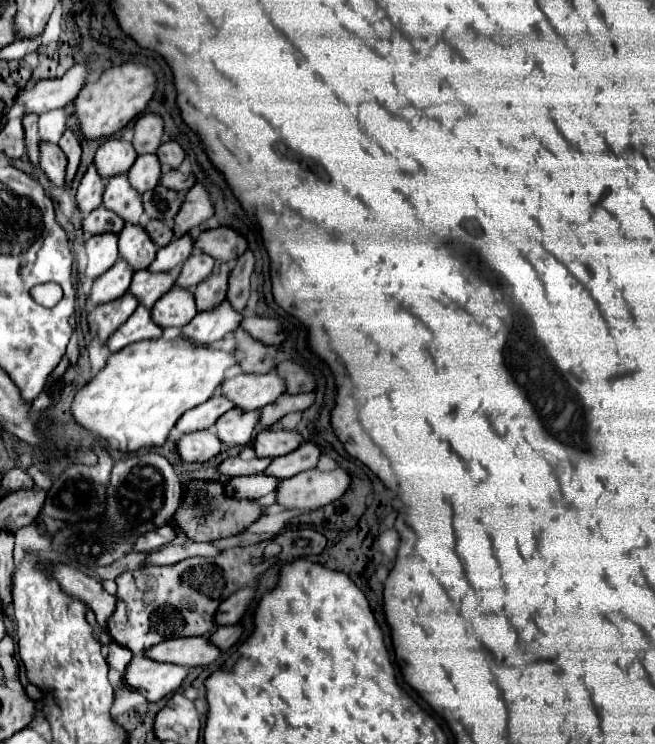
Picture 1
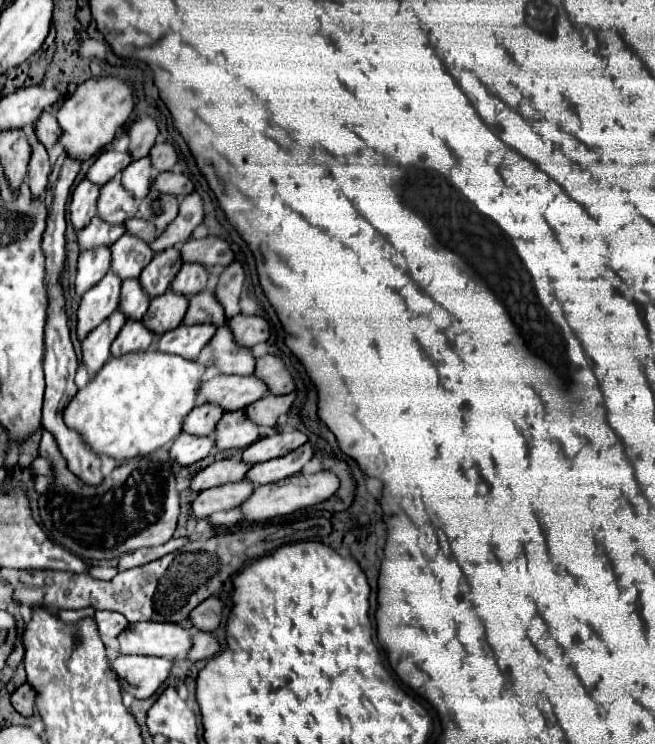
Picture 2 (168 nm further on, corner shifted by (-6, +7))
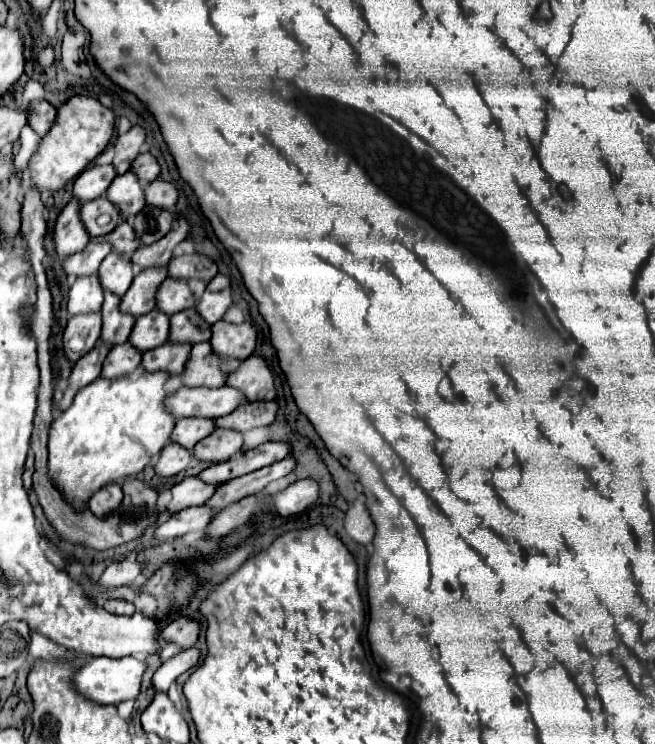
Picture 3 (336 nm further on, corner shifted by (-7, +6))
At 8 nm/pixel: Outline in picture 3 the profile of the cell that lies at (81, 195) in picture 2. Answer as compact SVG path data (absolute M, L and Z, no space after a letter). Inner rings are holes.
M72 199L56 221L52 239L54 239L54 249L60 259L74 255L76 251L82 251L90 241L84 225L80 221L78 209L80 209L80 201Z

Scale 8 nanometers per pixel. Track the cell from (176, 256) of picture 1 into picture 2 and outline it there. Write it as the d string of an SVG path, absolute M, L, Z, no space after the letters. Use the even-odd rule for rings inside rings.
M173 246L173 248L167 248L163 252L157 252L139 276L139 280L143 282L143 290L151 298L163 294L169 288L175 274L179 272L181 264L183 264L183 258L181 258L179 248Z

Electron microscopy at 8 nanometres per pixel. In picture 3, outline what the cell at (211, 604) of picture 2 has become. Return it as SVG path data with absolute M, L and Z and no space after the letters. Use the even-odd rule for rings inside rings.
M178 617L176 621L172 621L170 625L166 625L166 627L162 629L160 637L162 637L166 643L178 645L180 649L190 649L190 647L196 645L198 631L200 631L200 625L198 625L196 621Z

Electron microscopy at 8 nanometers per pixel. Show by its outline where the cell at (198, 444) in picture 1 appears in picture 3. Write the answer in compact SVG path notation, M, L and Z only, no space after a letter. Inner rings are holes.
M168 443L162 451L158 461L154 463L154 471L160 477L172 477L176 473L180 473L182 469L188 467L188 463L192 461L192 453L184 447L180 447L178 443Z

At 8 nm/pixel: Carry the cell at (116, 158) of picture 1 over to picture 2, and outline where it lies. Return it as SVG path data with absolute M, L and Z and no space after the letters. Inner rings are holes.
M115 148L103 150L103 152L97 156L95 164L89 168L87 178L89 178L91 182L103 186L103 184L109 182L113 176L119 176L119 174L127 168L127 164L131 164L131 162L133 162L133 158L131 158L129 150L125 150L125 152L119 152L119 150L115 150Z

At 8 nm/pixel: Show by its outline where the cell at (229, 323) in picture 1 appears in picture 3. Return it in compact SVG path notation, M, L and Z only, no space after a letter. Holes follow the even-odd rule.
M166 341L164 345L142 353L140 367L148 373L168 371L170 375L180 375L184 371L184 363L188 355L190 355L190 345L178 345Z

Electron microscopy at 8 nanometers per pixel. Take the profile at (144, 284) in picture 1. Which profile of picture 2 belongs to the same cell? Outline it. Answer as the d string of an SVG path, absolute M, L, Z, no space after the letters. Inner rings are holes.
M131 278L121 286L121 302L119 308L127 314L127 318L141 320L149 308L151 298L145 294L139 278Z

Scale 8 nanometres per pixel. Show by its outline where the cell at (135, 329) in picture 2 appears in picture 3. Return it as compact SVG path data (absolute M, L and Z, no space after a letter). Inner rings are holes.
M130 343L116 345L106 355L100 377L104 377L104 379L126 377L140 365L140 361L142 361L142 353L138 349L134 349Z

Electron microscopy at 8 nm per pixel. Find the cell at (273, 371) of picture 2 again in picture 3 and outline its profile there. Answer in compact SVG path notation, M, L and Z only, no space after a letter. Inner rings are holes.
M250 355L240 363L238 369L230 371L228 385L244 391L246 401L272 401L276 397L274 377L266 361L258 355Z

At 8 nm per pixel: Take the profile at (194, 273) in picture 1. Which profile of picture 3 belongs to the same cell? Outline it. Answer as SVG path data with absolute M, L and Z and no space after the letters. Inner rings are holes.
M164 279L160 289L156 291L156 307L166 311L166 315L174 315L194 307L194 297L184 279Z

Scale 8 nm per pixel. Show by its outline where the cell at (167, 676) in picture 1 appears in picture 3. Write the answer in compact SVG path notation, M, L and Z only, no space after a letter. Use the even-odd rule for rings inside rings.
M92 657L84 665L80 665L74 675L74 689L100 705L114 705L126 699L136 699L140 693L140 683L142 683L142 673L144 673L144 663L132 657L120 657L120 659L110 659L110 657Z

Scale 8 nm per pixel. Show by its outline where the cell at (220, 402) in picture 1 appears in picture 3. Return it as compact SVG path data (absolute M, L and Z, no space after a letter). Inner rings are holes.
M188 417L188 419L178 419L176 427L172 429L170 441L182 445L184 449L192 449L198 441L208 437L214 431L212 419L202 419L202 417Z

